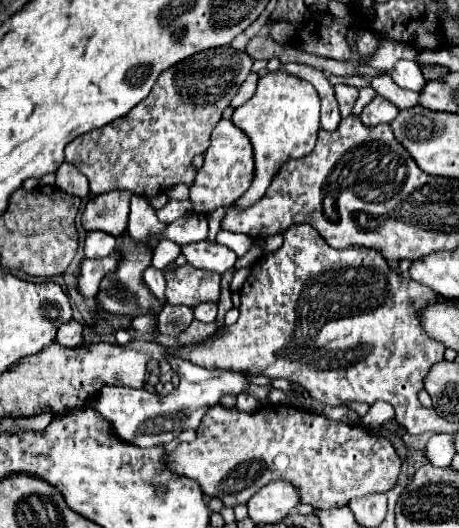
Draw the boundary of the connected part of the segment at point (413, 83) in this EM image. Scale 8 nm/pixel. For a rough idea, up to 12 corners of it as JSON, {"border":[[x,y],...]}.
{"border":[[400,59],[390,69],[398,87],[420,93],[426,79],[416,61]]}

